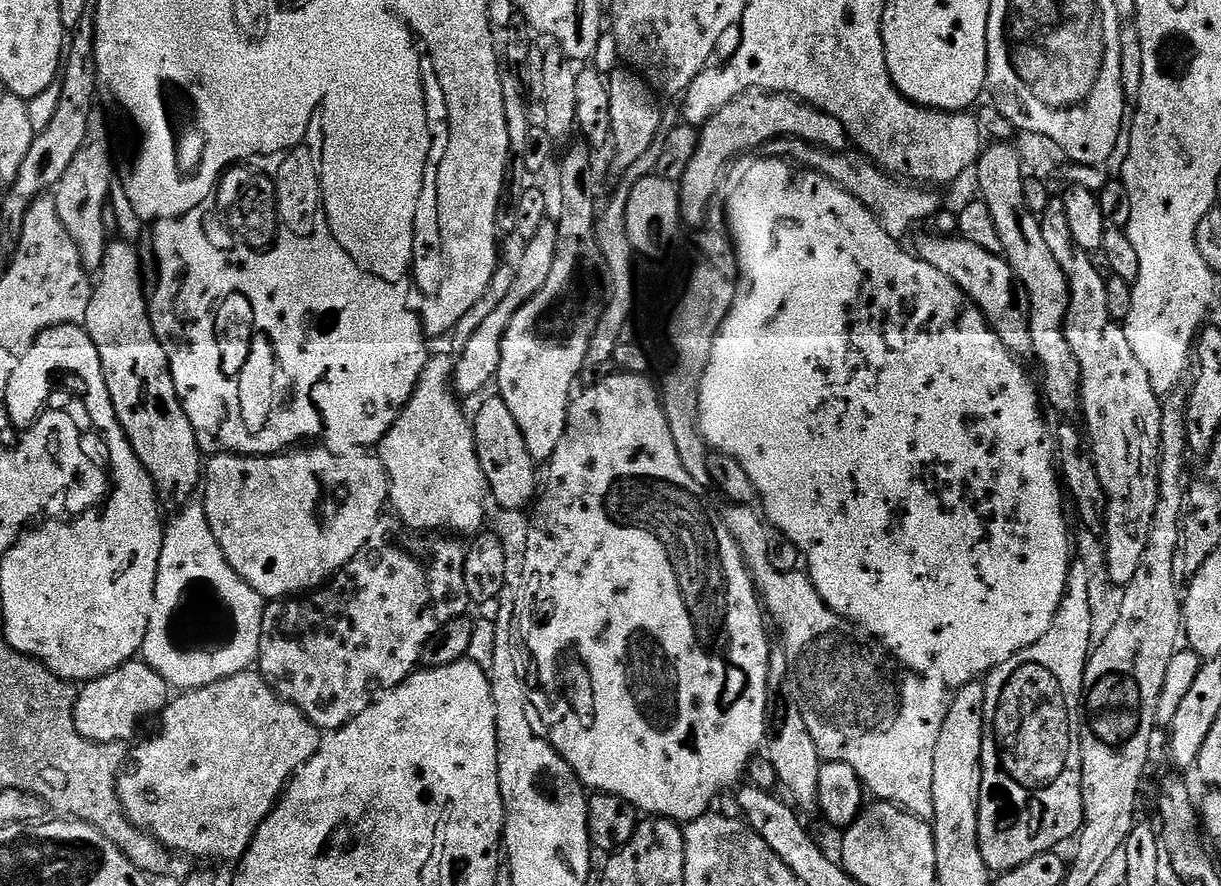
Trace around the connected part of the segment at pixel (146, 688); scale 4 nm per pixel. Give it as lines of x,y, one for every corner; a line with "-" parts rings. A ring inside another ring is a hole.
142,660
129,661
100,678
87,681
83,688
75,704
75,725
82,737
99,744
128,742
142,718
159,715
170,702
168,681

